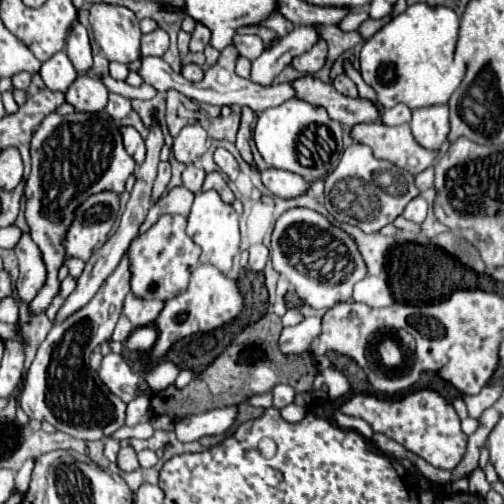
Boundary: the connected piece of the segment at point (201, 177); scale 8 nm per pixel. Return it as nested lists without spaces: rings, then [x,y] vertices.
[[[187,165],[187,169],[183,171],[183,185],[185,185],[191,193],[199,193],[203,181],[205,181],[205,171],[203,171],[201,167]]]

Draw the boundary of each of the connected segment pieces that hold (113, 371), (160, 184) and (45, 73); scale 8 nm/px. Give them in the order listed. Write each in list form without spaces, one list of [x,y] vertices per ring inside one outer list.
[[[109,353],[103,357],[99,377],[109,387],[109,391],[125,403],[129,403],[129,399],[137,395],[137,383],[141,381],[141,377],[135,375],[131,367],[123,361],[123,357],[117,353]]]
[[[161,163],[161,165],[159,165],[159,175],[157,175],[155,183],[153,183],[153,203],[159,201],[159,197],[161,197],[161,193],[165,191],[169,179],[171,179],[171,167],[169,167],[167,163]]]
[[[59,51],[49,61],[45,61],[41,65],[39,75],[51,91],[61,91],[61,93],[65,93],[69,85],[77,79],[77,71],[73,69],[73,63],[69,61],[65,51]]]

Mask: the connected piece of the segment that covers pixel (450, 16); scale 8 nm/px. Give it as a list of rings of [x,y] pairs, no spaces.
[[[415,3],[365,41],[361,49],[361,75],[375,89],[383,109],[391,109],[397,103],[419,109],[449,101],[465,75],[465,67],[453,61],[457,31],[459,17],[453,9]]]

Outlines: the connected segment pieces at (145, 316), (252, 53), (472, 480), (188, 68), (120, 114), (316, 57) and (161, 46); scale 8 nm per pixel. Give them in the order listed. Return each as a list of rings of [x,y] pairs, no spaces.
[[[129,293],[125,297],[125,303],[123,303],[123,315],[131,321],[133,327],[153,325],[163,305],[165,305],[163,301],[157,301],[157,299],[141,299],[141,297]]]
[[[235,35],[233,43],[237,47],[237,51],[245,53],[247,59],[257,59],[263,51],[263,43],[257,37],[243,37],[243,35]]]
[[[477,467],[471,475],[469,475],[469,491],[477,497],[485,497],[487,491],[491,489],[487,477],[485,477],[485,471],[481,467]]]
[[[183,65],[181,75],[189,81],[201,81],[203,79],[203,71],[201,71],[199,65]]]
[[[109,93],[109,103],[107,103],[105,111],[107,111],[113,119],[121,121],[123,117],[127,117],[127,115],[131,113],[131,101],[125,99],[125,97],[121,97],[121,95],[117,95],[117,93]]]
[[[319,39],[317,45],[315,45],[311,51],[295,57],[291,65],[293,65],[299,73],[313,75],[313,73],[317,73],[317,71],[325,65],[325,61],[327,61],[327,43],[325,43],[323,39]]]
[[[155,29],[141,37],[141,57],[161,57],[169,47],[169,35],[163,29]]]

